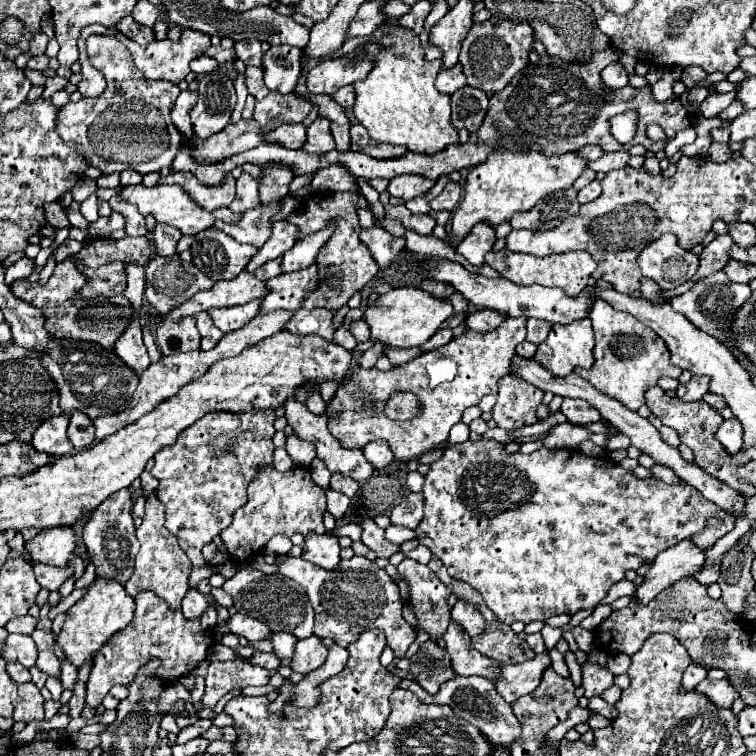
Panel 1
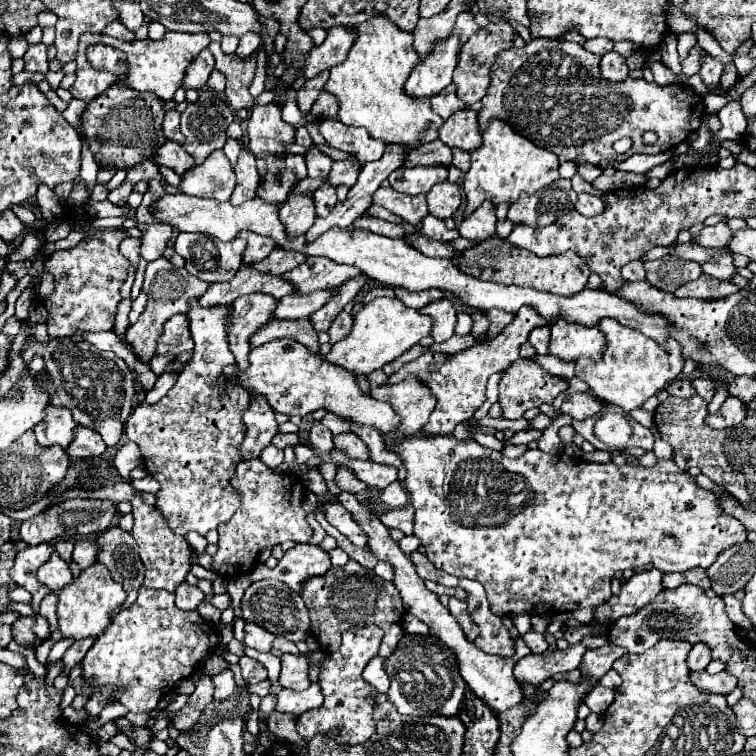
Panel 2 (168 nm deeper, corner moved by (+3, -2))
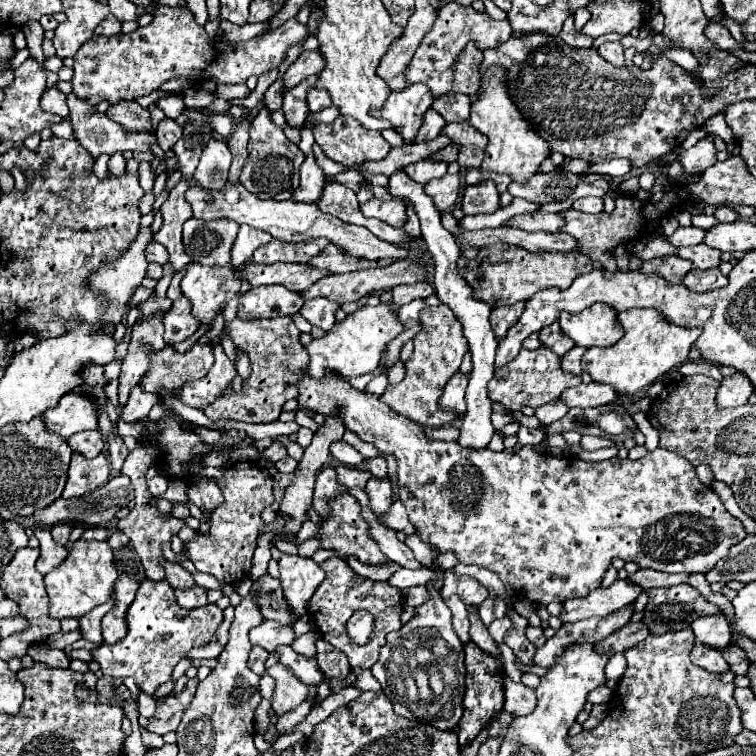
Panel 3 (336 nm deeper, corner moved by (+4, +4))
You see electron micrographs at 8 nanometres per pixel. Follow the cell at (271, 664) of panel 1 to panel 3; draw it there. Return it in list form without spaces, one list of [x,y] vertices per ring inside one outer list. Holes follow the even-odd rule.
[[[253,647],[251,649],[251,657],[249,657],[249,667],[257,673],[263,675],[265,673],[265,659],[267,659],[267,651],[263,647]]]

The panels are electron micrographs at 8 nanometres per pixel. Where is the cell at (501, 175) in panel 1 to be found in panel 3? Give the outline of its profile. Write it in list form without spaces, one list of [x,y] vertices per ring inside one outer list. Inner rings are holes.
[[[489,71],[489,75],[485,75],[479,99],[471,105],[471,125],[489,139],[485,159],[479,167],[481,173],[501,173],[509,175],[517,183],[527,183],[539,173],[541,163],[551,157],[549,143],[545,143],[545,139],[541,139],[529,123],[521,119],[521,113],[513,107],[513,101],[505,95],[505,71]]]

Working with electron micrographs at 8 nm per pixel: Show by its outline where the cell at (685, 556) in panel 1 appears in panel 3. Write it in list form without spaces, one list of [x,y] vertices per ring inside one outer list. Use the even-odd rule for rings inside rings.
[[[617,579],[611,587],[595,589],[589,593],[589,597],[583,599],[569,599],[563,607],[561,621],[575,623],[581,619],[591,617],[605,617],[613,611],[619,611],[627,605],[631,605],[639,595],[643,593],[641,585],[631,583],[629,579]]]

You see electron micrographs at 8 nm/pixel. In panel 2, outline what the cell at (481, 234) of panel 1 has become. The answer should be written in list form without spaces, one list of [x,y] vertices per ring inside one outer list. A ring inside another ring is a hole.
[[[484,201],[474,213],[470,213],[470,217],[464,217],[458,231],[460,231],[462,237],[472,239],[472,241],[484,241],[490,235],[494,235],[496,233],[494,205]]]

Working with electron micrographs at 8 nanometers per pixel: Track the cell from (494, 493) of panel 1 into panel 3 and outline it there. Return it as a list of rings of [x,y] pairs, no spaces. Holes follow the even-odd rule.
[[[301,371],[299,373],[299,379],[297,379],[297,403],[301,409],[309,409],[309,411],[315,411],[315,413],[323,413],[325,417],[339,417],[343,419],[345,427],[355,431],[363,441],[367,443],[373,443],[383,455],[393,455],[397,459],[397,487],[399,487],[399,499],[403,501],[403,505],[407,507],[407,513],[409,513],[409,519],[411,523],[415,525],[415,533],[433,547],[433,551],[437,553],[447,553],[447,551],[453,551],[455,557],[459,559],[459,563],[465,563],[465,565],[479,565],[479,567],[487,567],[491,571],[495,571],[499,575],[499,579],[511,587],[515,591],[517,597],[525,597],[533,603],[541,603],[541,605],[549,605],[551,601],[557,601],[557,603],[565,603],[569,599],[575,599],[575,597],[585,597],[589,595],[593,589],[601,587],[601,581],[603,581],[603,575],[605,571],[609,569],[611,561],[615,557],[619,559],[625,559],[625,561],[633,561],[637,563],[641,569],[655,569],[655,571],[667,571],[667,573],[707,573],[715,567],[715,563],[719,559],[723,559],[727,553],[729,553],[729,547],[739,543],[747,531],[743,527],[743,523],[733,517],[721,503],[719,495],[703,485],[697,475],[695,475],[695,467],[685,461],[681,455],[673,455],[661,447],[657,447],[655,451],[649,451],[645,457],[637,459],[637,461],[631,461],[631,459],[619,459],[619,457],[613,457],[609,461],[599,461],[599,463],[589,463],[589,461],[583,461],[583,459],[575,459],[575,457],[555,457],[551,453],[539,453],[535,451],[533,445],[525,445],[521,447],[519,451],[491,451],[489,447],[483,447],[483,449],[471,449],[471,447],[461,447],[459,441],[435,441],[435,439],[429,439],[423,431],[421,425],[417,425],[415,421],[407,419],[405,415],[399,415],[395,413],[389,405],[385,405],[379,395],[371,395],[371,393],[365,393],[365,391],[359,391],[359,389],[353,389],[351,383],[347,379],[343,379],[341,375],[337,375],[335,371],[327,371],[321,379],[313,379],[307,371]]]

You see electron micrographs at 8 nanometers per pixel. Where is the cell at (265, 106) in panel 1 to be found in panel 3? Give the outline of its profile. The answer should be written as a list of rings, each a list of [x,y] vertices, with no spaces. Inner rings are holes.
[[[263,107],[253,119],[249,127],[249,163],[245,163],[241,171],[241,185],[255,193],[259,199],[291,199],[291,193],[297,189],[299,183],[299,167],[305,159],[305,155],[299,151],[297,145],[293,145],[281,127],[277,127],[271,121],[271,113],[267,107]]]

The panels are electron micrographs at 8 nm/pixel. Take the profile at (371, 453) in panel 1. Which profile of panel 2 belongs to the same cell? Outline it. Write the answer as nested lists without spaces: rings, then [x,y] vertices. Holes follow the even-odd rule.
[[[410,375],[396,385],[384,385],[370,389],[370,397],[390,403],[390,407],[402,417],[402,435],[416,435],[426,425],[430,413],[436,407],[436,397],[430,393],[424,381]]]

